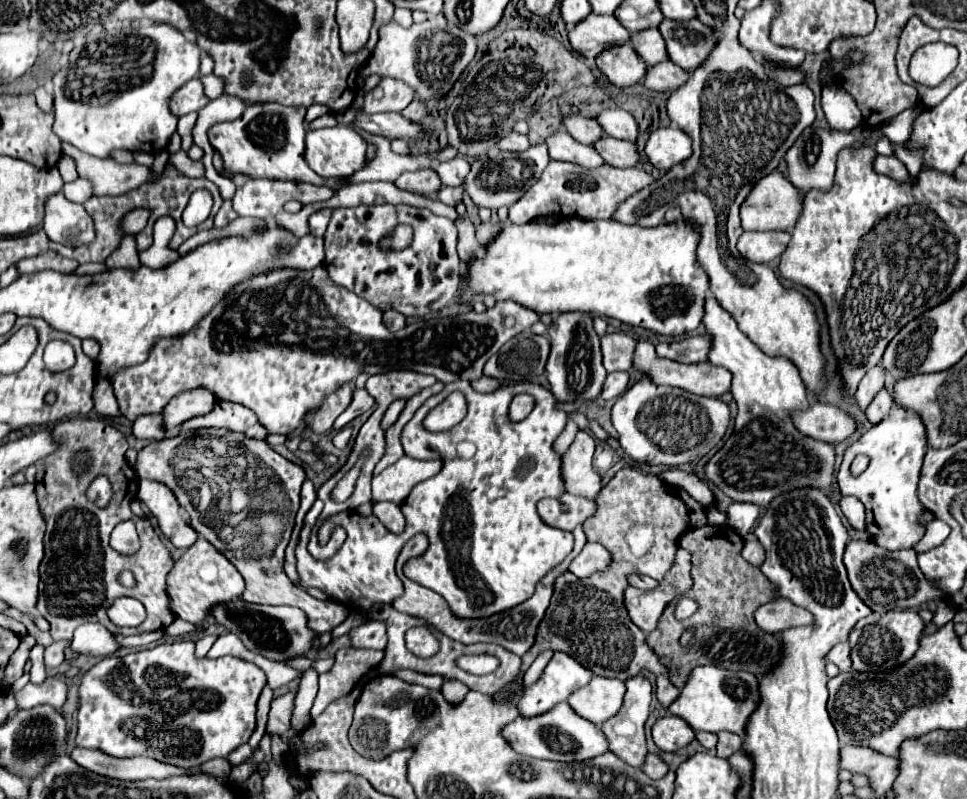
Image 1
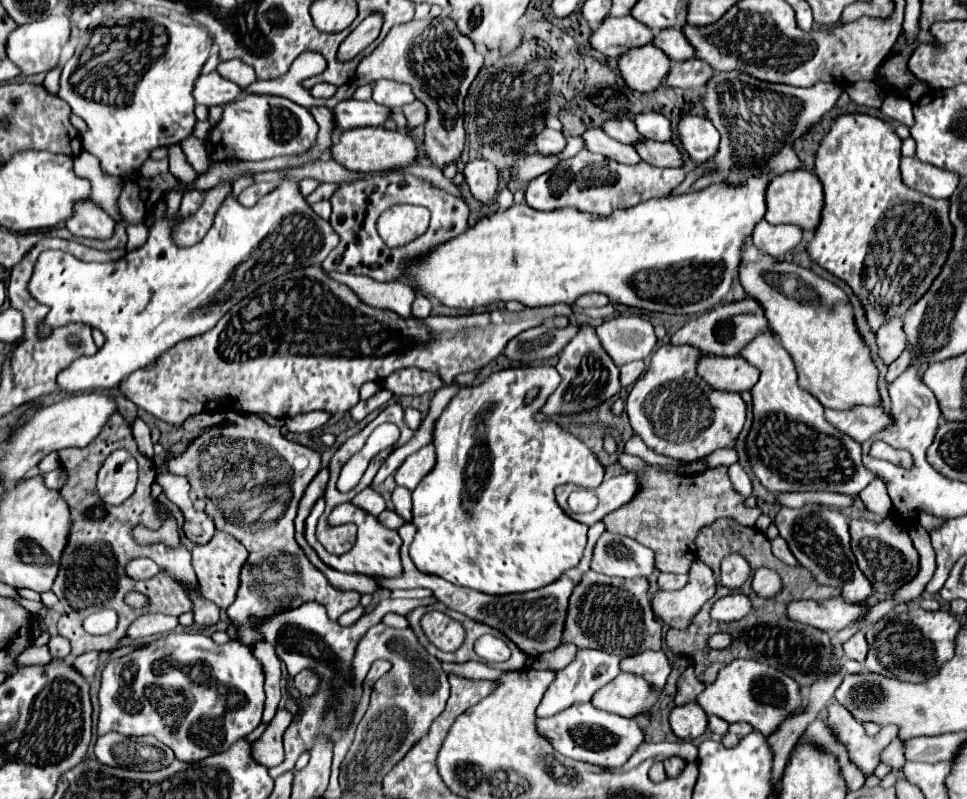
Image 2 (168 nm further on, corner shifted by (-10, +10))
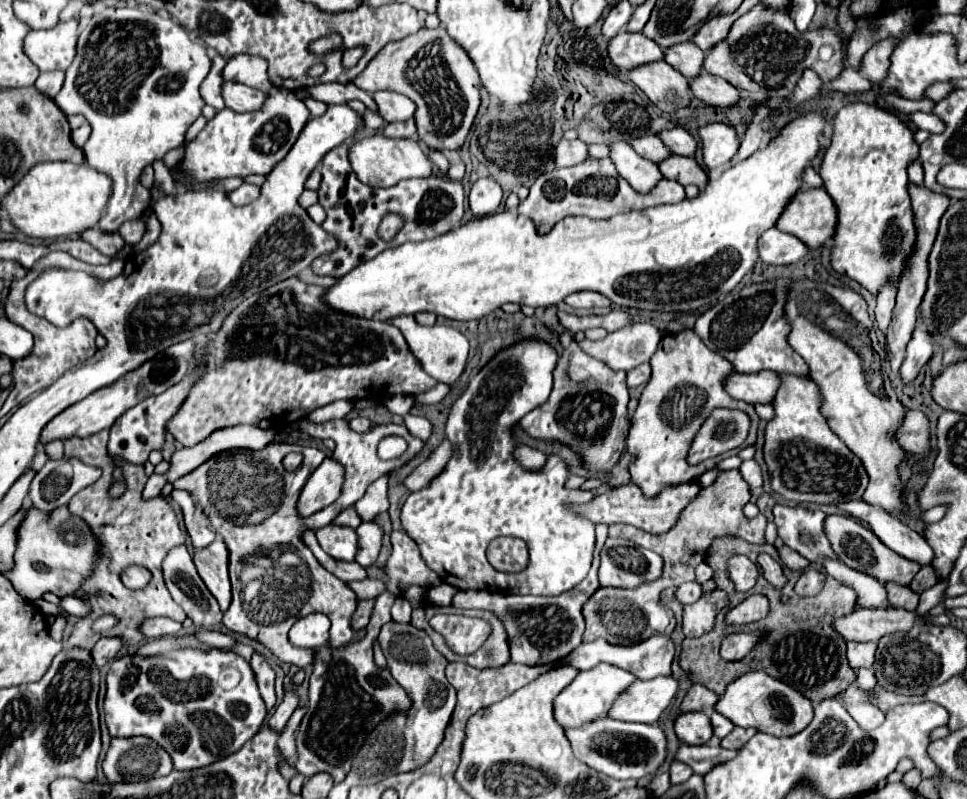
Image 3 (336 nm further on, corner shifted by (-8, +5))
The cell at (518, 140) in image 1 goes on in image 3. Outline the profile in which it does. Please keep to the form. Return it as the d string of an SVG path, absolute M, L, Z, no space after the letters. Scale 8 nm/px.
M560 140L554 148L554 164L556 166L574 166L574 164L580 164L588 158L588 152L586 152L586 144L580 142L580 140Z

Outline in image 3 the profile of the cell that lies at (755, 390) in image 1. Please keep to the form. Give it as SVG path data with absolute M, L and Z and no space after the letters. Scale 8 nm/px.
M778 374L782 386L774 394L774 418L764 432L764 460L772 490L784 500L792 502L848 502L860 500L868 484L868 474L856 454L830 430L826 418L820 414L818 388L806 376Z

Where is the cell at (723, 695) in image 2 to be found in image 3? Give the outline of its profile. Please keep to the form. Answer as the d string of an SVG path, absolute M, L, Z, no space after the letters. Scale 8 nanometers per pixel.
M750 670L750 672L742 674L740 678L736 678L734 682L730 682L726 692L718 698L714 710L718 714L722 712L726 718L730 718L730 722L734 722L734 726L756 728L758 732L774 734L778 738L802 732L814 716L812 702L808 698L804 698L792 686L768 676L762 670Z

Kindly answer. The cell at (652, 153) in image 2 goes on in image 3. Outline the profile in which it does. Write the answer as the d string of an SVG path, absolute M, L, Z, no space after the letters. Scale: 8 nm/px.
M672 154L666 158L666 162L658 162L658 168L662 170L662 176L668 180L676 180L682 186L686 184L696 184L698 188L706 186L706 172L696 164L694 158L684 158Z

